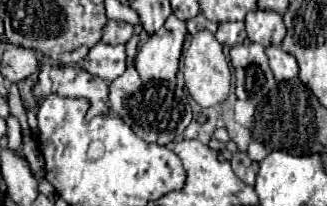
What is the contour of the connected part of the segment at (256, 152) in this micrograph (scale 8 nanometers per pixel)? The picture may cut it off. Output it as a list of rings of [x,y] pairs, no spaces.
[[[253,140],[249,144],[249,150],[247,150],[247,154],[249,154],[249,158],[251,160],[259,163],[266,157],[268,150],[265,148],[265,146],[261,146],[259,142]]]

